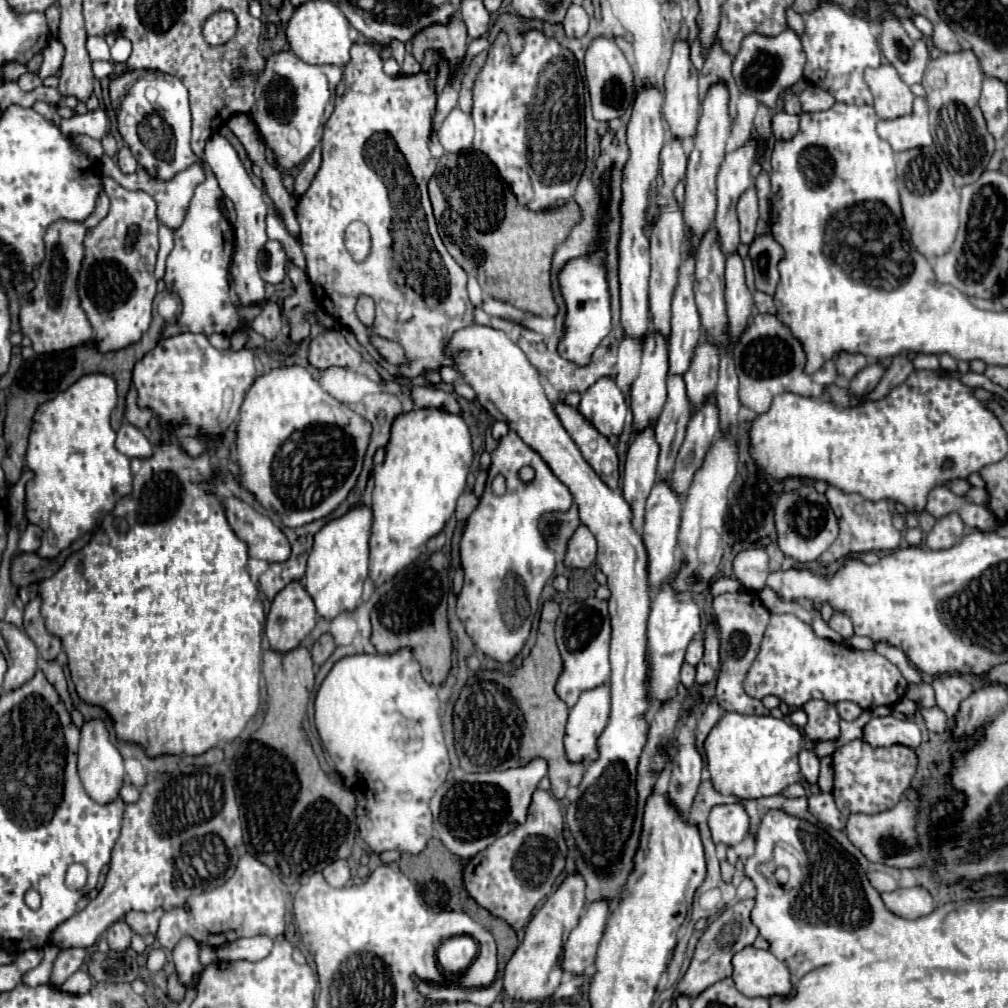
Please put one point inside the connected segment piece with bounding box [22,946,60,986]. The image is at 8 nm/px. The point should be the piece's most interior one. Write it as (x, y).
(41, 974)

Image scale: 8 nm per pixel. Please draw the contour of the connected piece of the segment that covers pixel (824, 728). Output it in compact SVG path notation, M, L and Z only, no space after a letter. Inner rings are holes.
M810 700L804 706L808 724L804 734L812 740L838 740L840 738L840 716L836 708L824 700Z

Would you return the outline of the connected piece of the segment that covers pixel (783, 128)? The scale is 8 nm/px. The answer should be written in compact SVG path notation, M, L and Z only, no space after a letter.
M778 112L772 120L772 130L774 130L774 136L778 140L790 140L798 134L800 130L800 114L788 114L788 112Z

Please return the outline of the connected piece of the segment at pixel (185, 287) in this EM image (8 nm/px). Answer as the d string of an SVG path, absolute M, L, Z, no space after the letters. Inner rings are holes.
M206 170L206 180L196 188L190 201L186 218L182 226L174 232L174 250L168 256L166 262L166 290L174 292L182 300L182 314L174 326L168 326L172 330L172 336L182 334L182 332L194 332L194 334L234 334L240 326L238 314L234 310L234 304L228 300L228 290L230 290L230 262L232 262L232 250L234 250L234 230L230 222L222 216L220 200L222 200L222 190L218 186L216 176L212 171Z

